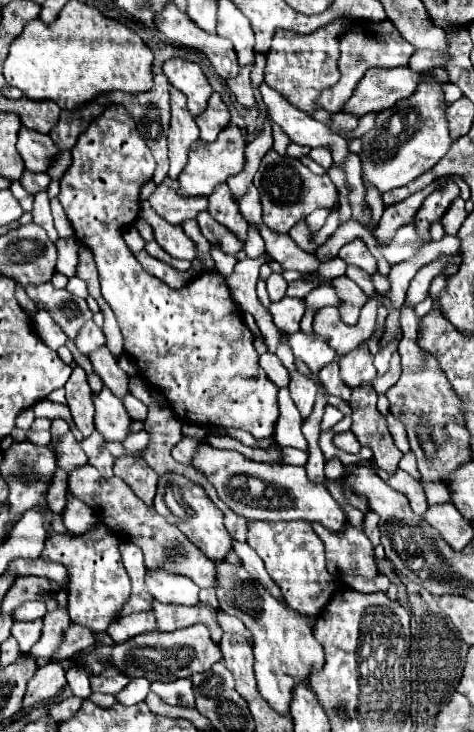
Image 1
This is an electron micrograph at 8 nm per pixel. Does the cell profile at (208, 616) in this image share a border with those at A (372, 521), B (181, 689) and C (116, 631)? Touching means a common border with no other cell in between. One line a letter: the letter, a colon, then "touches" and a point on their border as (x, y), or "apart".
A: apart
B: apart
C: touches (154, 619)

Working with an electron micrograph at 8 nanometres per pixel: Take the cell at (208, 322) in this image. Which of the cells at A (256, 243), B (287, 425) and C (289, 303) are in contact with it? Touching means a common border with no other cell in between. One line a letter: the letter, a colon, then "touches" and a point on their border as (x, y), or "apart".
A: apart
B: touches (277, 412)
C: apart

